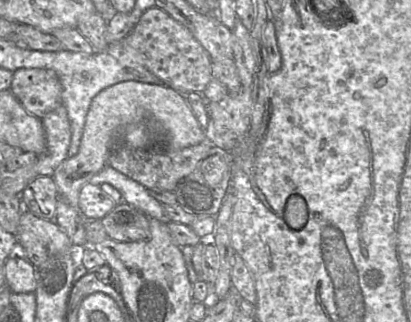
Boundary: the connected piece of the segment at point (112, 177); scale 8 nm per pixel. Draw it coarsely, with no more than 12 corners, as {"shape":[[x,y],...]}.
{"shape":[[110,166],[93,185],[109,184],[125,203],[162,222],[164,206],[149,189]]}

